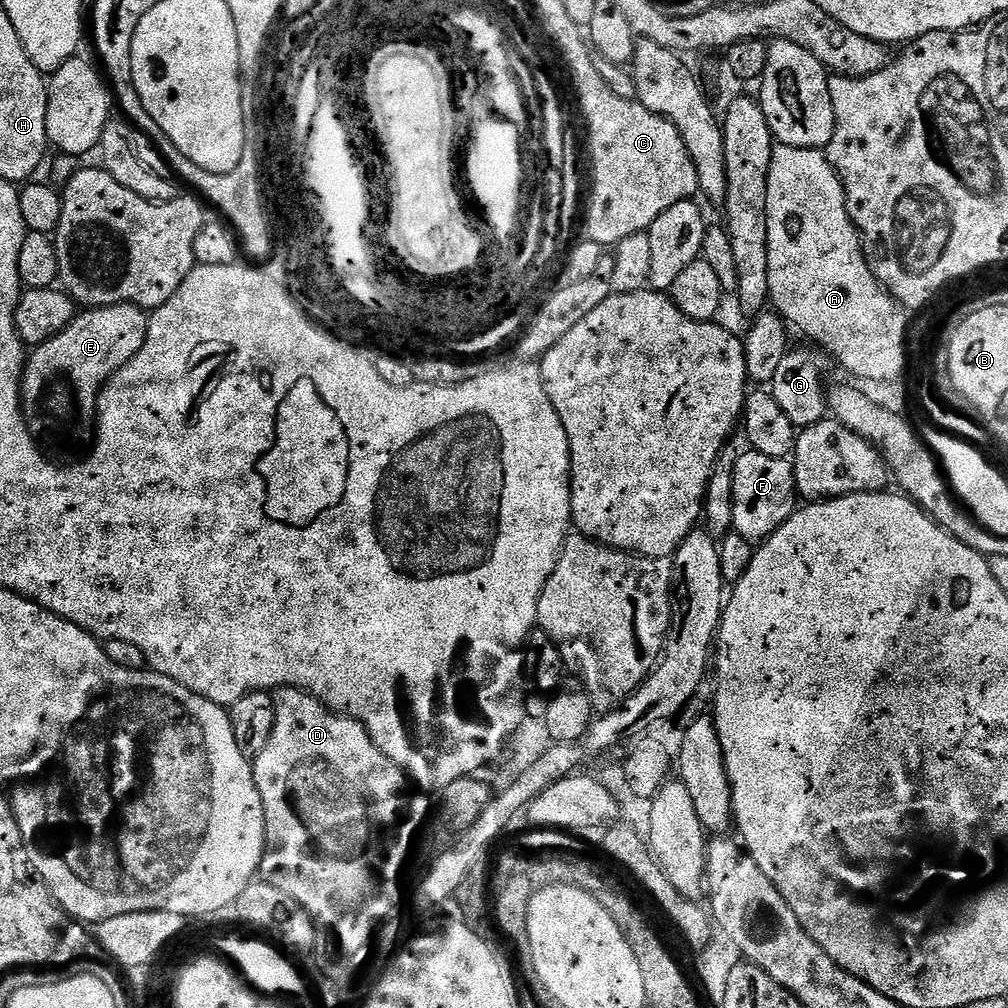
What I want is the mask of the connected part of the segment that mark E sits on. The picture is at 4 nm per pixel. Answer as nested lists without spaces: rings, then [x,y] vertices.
[[[134,304],[84,310],[66,329],[31,349],[20,382],[24,419],[33,433],[84,440],[93,435],[96,401],[108,379],[142,350],[148,337],[148,316]]]

